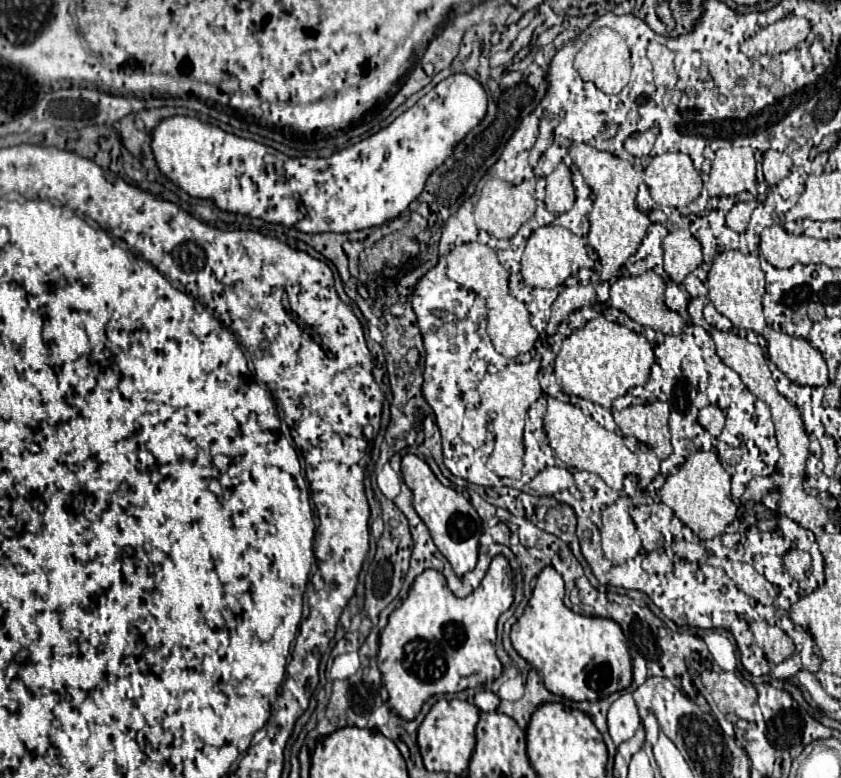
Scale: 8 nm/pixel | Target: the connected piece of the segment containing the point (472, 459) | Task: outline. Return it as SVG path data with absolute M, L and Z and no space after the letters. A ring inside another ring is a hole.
M481 189L465 199L458 211L452 214L444 224L438 245L439 261L423 279L413 293L413 311L417 315L417 323L423 341L425 341L425 381L422 393L427 403L433 407L437 415L437 425L443 437L443 463L453 475L465 477L471 483L484 487L508 486L515 488L515 480L495 477L489 473L489 455L494 448L494 433L488 431L486 443L473 449L465 445L459 437L461 433L461 417L465 409L478 406L481 402L477 385L489 371L500 371L507 367L507 359L495 351L487 337L487 307L481 295L473 295L473 291L465 291L459 283L453 283L446 275L446 257L455 247L478 240L478 229L474 220L474 204L478 201Z

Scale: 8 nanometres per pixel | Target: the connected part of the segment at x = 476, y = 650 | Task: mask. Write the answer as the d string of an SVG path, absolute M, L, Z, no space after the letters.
M495 555L481 585L467 597L455 597L445 577L435 571L423 571L415 583L411 585L409 597L389 615L389 623L381 633L381 649L377 655L377 663L381 669L381 677L385 689L389 691L389 705L403 717L415 719L421 711L421 705L437 693L457 693L469 687L481 687L493 683L501 675L501 661L495 655L495 627L501 613L505 613L513 603L513 575L509 561L503 555Z

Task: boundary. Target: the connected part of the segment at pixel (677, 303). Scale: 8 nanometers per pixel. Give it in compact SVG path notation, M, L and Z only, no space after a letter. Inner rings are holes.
M667 285L665 299L665 303L669 309L682 314L682 308L685 307L687 296L680 286L672 287Z

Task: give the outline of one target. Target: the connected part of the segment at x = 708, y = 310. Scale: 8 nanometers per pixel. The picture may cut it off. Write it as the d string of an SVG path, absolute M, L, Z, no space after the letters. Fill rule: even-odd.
M709 299L704 303L703 313L705 320L712 329L725 332L730 332L733 329L731 321L724 315L721 315Z

